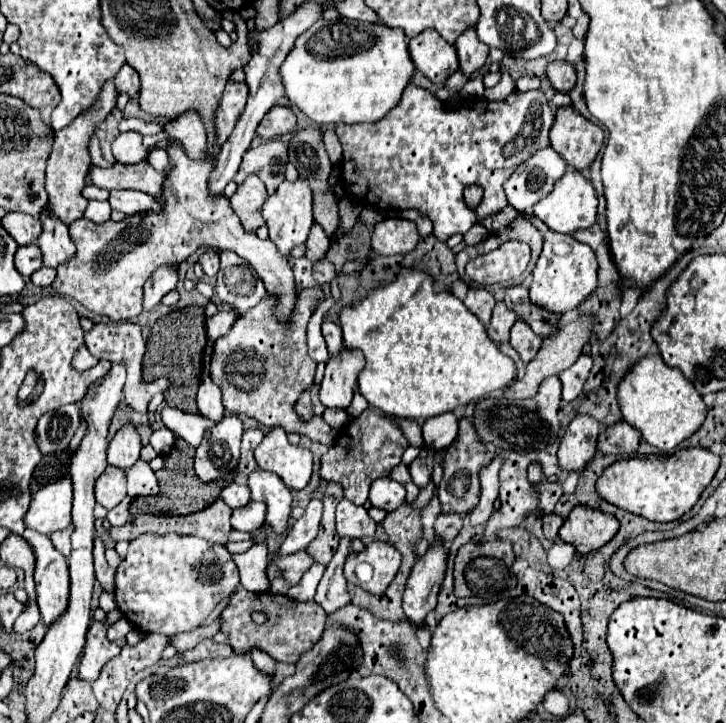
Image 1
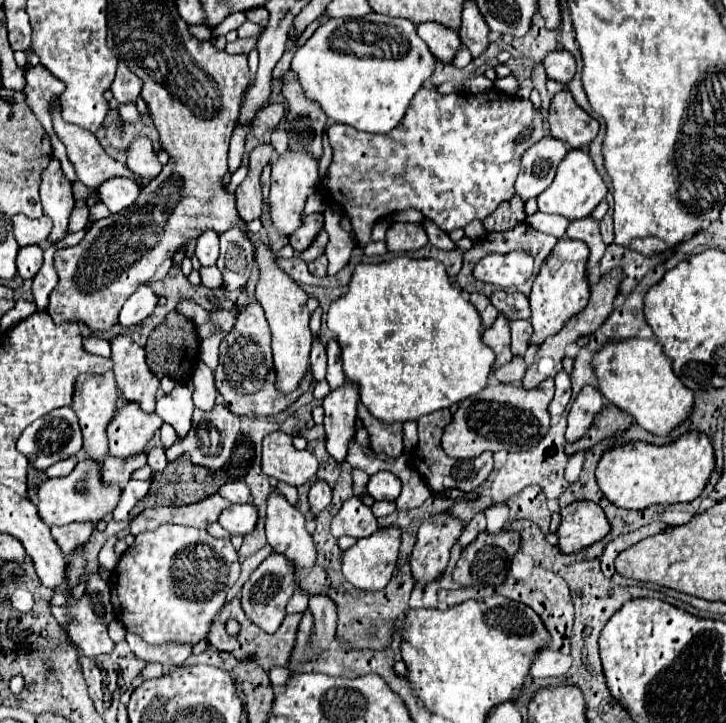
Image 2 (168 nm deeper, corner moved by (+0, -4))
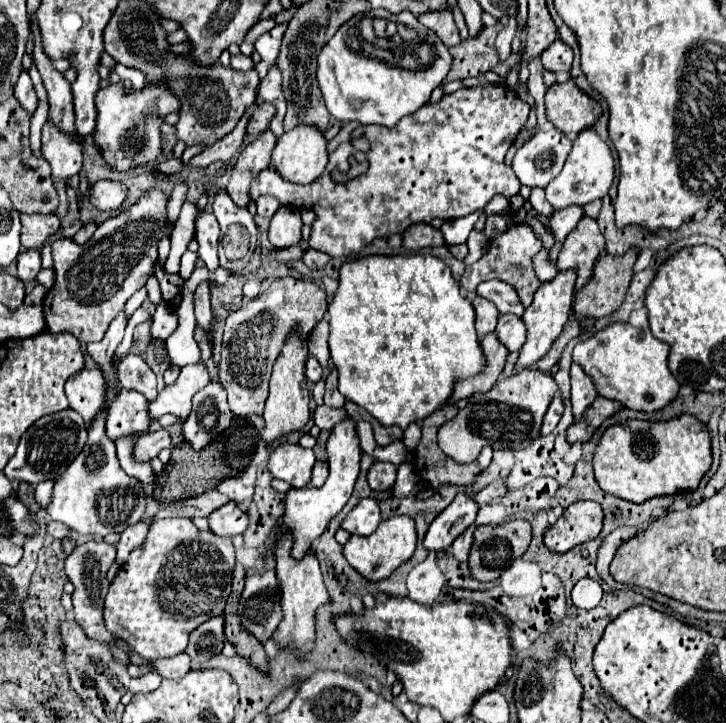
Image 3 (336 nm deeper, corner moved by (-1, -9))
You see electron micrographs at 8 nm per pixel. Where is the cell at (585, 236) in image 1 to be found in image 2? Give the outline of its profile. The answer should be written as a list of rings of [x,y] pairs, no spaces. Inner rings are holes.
[[[583,217],[583,219],[571,221],[571,225],[565,231],[565,237],[581,239],[583,243],[587,243],[587,247],[591,251],[589,261],[587,261],[587,271],[593,269],[605,253],[605,243],[603,243],[601,233],[599,233],[599,221],[595,221],[593,217]]]

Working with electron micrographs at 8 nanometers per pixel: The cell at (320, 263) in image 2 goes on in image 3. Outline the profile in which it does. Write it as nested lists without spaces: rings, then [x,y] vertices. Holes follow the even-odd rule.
[[[308,248],[302,260],[304,260],[304,264],[306,264],[308,268],[312,268],[312,270],[322,270],[322,268],[328,264],[330,256],[328,256],[328,254],[324,254],[324,252],[320,252],[320,250]]]

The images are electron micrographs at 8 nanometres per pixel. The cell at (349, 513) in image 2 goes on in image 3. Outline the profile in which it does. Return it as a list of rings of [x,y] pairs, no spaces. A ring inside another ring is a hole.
[[[364,498],[350,510],[340,528],[356,536],[370,536],[378,528],[378,524],[380,524],[380,508],[376,500]]]

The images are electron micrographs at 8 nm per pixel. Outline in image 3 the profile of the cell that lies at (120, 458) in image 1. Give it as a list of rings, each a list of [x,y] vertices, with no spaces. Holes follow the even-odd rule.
[[[120,390],[108,408],[106,434],[112,442],[126,436],[142,436],[148,432],[152,418],[148,416],[148,400],[138,392]]]

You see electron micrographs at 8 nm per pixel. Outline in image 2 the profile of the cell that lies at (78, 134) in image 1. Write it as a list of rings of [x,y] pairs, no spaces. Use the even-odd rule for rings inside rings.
[[[87,207],[73,209],[71,219],[69,219],[69,227],[85,227],[85,223],[87,223]]]

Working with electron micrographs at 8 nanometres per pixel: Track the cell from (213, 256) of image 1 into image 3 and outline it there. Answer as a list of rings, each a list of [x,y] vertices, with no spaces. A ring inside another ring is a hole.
[[[200,212],[196,218],[196,240],[200,244],[198,256],[206,262],[208,270],[218,268],[218,236],[220,226],[216,224],[216,216],[210,212]]]

